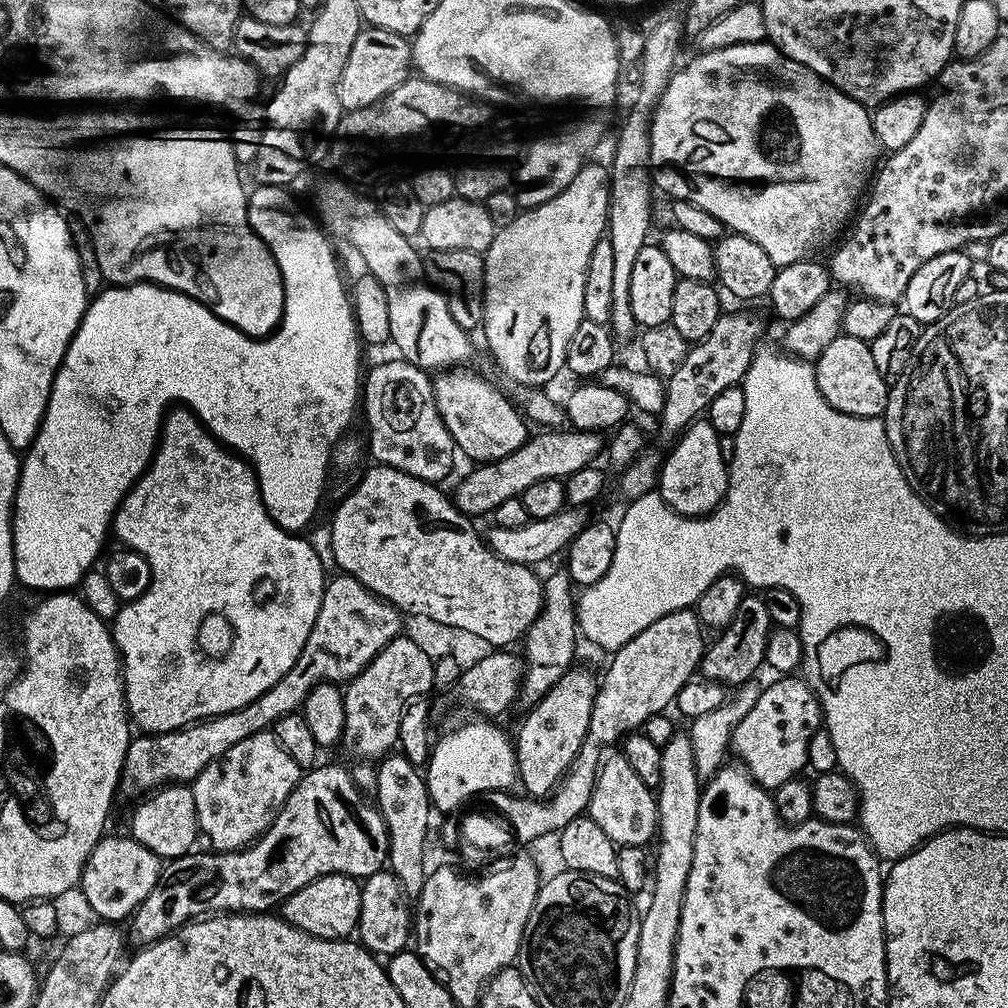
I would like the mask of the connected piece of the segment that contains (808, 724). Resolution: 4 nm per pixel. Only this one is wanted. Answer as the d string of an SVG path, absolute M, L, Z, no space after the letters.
M792 674L783 678L776 678L772 685L761 691L758 702L754 708L746 714L746 718L739 722L733 731L731 740L731 751L736 751L736 756L741 765L746 769L749 776L760 785L761 788L775 790L788 780L797 779L800 771L808 768L808 751L810 750L810 738L822 728L822 713L820 703L814 694L814 690L808 685L807 680L797 678Z

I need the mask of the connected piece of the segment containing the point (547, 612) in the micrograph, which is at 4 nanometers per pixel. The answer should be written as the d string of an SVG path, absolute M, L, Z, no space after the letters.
M560 564L550 575L544 576L543 606L538 618L529 626L522 637L524 644L524 669L520 684L520 700L526 706L536 704L547 694L561 677L572 667L576 658L575 642L578 635L576 627L574 585L567 565Z

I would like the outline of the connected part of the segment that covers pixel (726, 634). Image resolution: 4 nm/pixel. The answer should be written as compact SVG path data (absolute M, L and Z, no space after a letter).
M746 594L739 603L738 610L728 627L723 629L713 643L705 649L700 661L699 673L703 679L716 681L722 686L737 688L748 680L753 679L756 670L763 667L766 642L773 628L772 619L767 613L763 597L756 594Z

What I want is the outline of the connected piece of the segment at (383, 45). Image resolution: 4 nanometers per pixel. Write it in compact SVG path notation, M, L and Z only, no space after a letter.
M361 27L358 38L354 38L354 46L350 46L350 56L341 81L338 82L337 92L342 108L353 112L377 104L383 96L390 94L390 90L409 79L412 71L412 46L409 37L381 28Z

